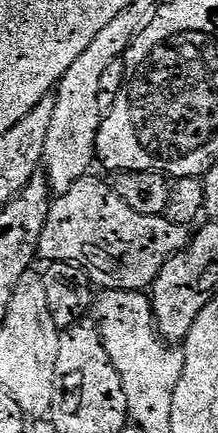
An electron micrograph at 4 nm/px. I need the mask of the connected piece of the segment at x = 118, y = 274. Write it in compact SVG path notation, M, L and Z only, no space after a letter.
M87 175L81 181L74 182L69 189L61 194L62 197L53 202L50 207L46 225L39 237L37 256L43 262L69 261L103 273L112 282L113 288L125 290L146 291L151 288L157 273L170 257L175 256L186 248L188 232L179 222L170 222L167 217L159 215L144 215L124 203L122 197L114 192L109 184L97 181L94 175Z

